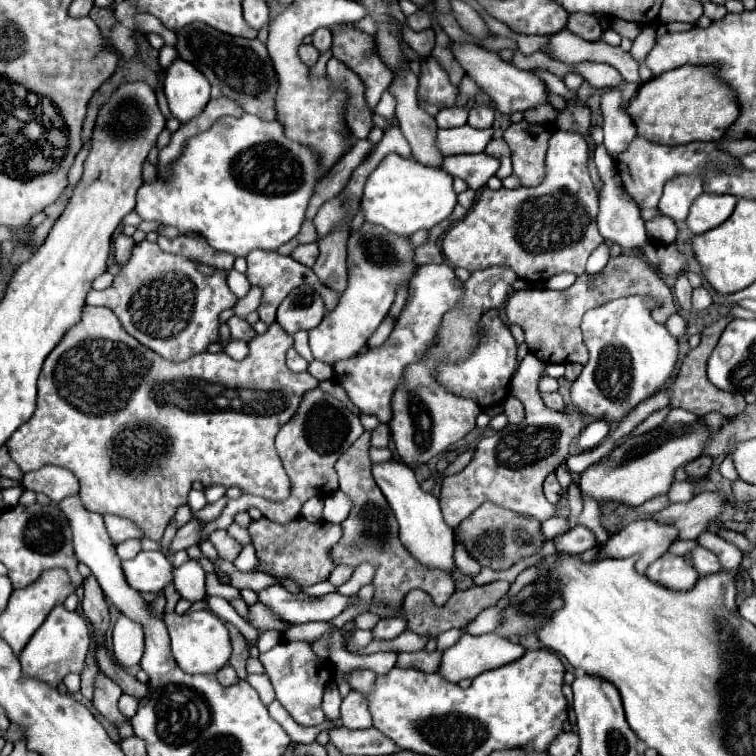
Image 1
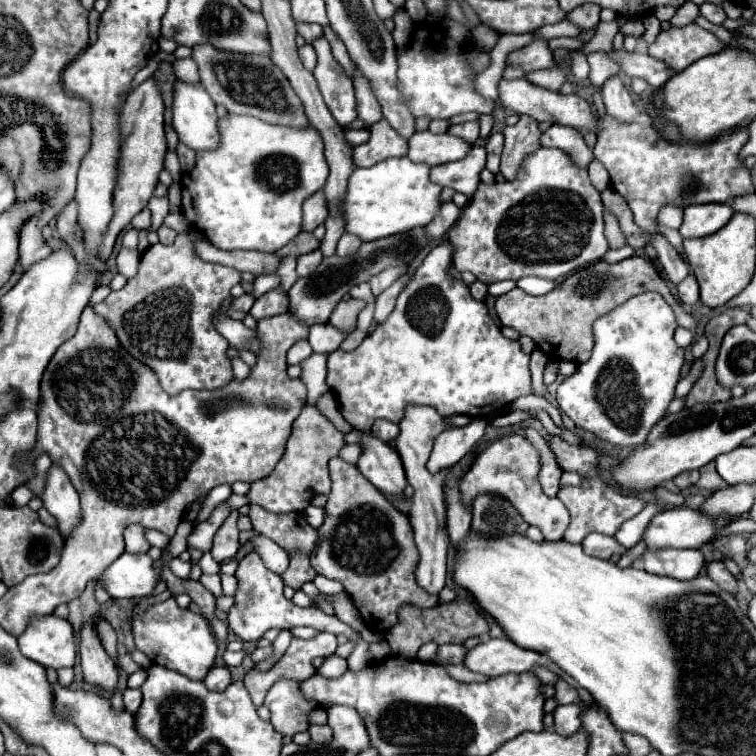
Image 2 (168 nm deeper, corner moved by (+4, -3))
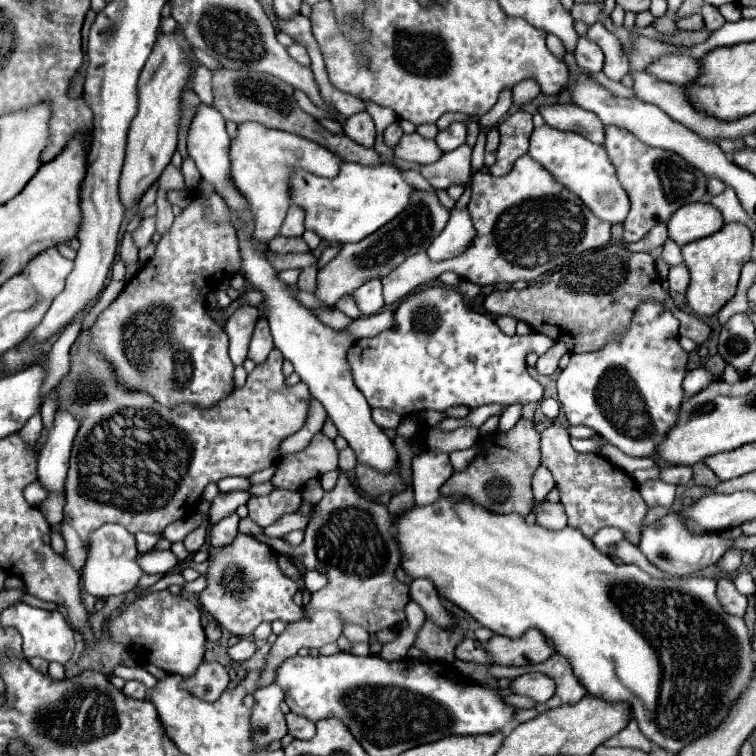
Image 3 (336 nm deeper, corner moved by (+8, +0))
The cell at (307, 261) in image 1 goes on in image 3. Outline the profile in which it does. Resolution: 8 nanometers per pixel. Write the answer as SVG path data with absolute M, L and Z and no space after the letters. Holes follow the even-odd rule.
M316 266L312 268L304 268L302 274L300 274L300 280L298 280L298 288L300 290L306 290L306 292L314 292L316 288Z

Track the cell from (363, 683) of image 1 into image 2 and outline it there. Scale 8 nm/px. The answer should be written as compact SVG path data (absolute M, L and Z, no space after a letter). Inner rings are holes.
M256 553L246 555L236 571L236 579L238 579L238 593L236 593L236 603L230 609L228 621L230 621L230 629L242 639L242 641L258 641L268 629L292 629L292 627L300 627L300 625L308 625L314 627L318 631L328 631L328 633L344 633L350 641L356 641L356 649L352 651L352 655L346 659L348 661L348 669L350 671L360 671L362 667L370 665L372 655L366 649L368 643L364 643L360 639L358 633L354 633L348 625L344 625L342 621L338 621L336 617L328 617L324 615L320 609L316 607L296 607L292 601L288 601L284 597L284 583L282 577L272 573L270 569L266 569L266 565L262 563L262 559Z

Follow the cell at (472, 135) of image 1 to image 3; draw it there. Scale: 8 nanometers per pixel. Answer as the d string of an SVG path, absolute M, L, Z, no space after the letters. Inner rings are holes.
M404 134L398 142L398 148L394 148L394 156L400 160L410 160L418 164L430 164L442 156L440 148L434 140L424 140L420 134Z

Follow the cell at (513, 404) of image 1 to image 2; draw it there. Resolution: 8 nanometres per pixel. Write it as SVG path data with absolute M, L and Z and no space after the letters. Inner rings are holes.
M526 427L524 429L526 437L532 441L532 445L540 451L542 455L542 469L540 469L540 485L542 485L542 491L548 495L548 497L556 497L558 489L560 489L560 477L562 477L562 469L558 467L550 447L546 445L546 441L540 437L540 433L532 427Z

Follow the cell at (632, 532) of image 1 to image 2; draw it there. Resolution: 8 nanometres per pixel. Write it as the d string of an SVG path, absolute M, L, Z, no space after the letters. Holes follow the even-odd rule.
M688 507L664 509L648 523L642 541L646 551L658 551L660 547L698 549L700 545L708 543L726 523L728 519L714 523L700 511Z

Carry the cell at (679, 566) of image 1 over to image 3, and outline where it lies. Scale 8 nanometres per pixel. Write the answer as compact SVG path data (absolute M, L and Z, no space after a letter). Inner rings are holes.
M670 512L642 530L642 540L640 540L638 548L662 572L668 572L672 576L692 576L700 570L716 564L732 544L734 544L732 540L726 540L718 532L704 532L704 534L690 532L686 526L686 518L676 512Z

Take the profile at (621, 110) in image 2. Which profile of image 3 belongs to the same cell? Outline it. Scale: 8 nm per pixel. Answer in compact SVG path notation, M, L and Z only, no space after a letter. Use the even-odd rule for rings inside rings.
M596 22L594 26L590 26L590 30L586 32L586 36L590 40L594 40L602 48L602 52L606 56L602 72L608 78L620 80L624 74L628 74L628 56L624 54L620 40L612 32L608 32L602 22Z

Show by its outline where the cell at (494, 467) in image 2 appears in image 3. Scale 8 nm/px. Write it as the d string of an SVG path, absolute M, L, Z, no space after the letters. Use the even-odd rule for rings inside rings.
M534 502L534 510L538 512L538 524L552 530L562 530L568 526L566 512L562 504L548 504L548 502Z

